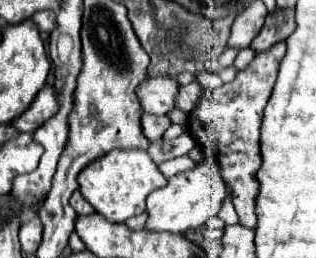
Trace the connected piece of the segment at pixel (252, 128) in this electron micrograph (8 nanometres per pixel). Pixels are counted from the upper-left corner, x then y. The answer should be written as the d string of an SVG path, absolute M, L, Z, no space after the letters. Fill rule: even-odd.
M285 43L273 45L269 51L255 55L255 59L249 63L247 69L239 71L233 83L223 85L219 89L203 91L201 101L197 103L197 109L189 113L189 127L191 119L201 121L207 135L215 141L217 147L217 161L223 169L223 179L231 189L231 199L235 205L235 211L239 215L239 223L255 229L257 227L257 213L255 213L255 197L259 193L259 181L255 173L261 167L261 151L259 151L259 129L261 129L261 117L263 109L269 101L269 95L273 91L279 63L285 55ZM241 81L241 83L239 83Z

